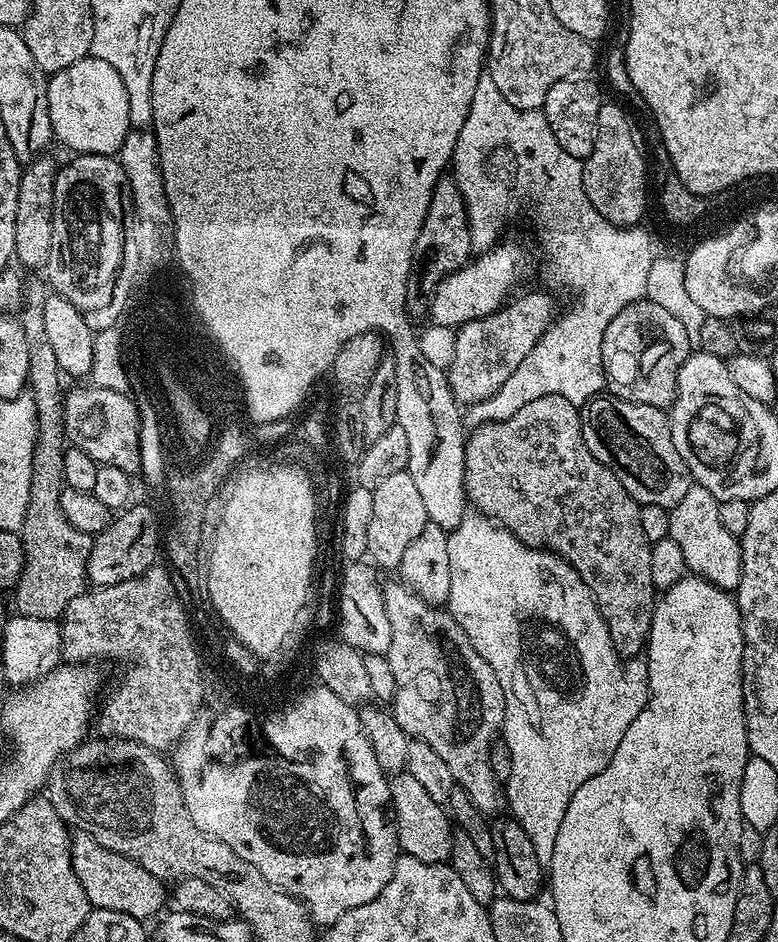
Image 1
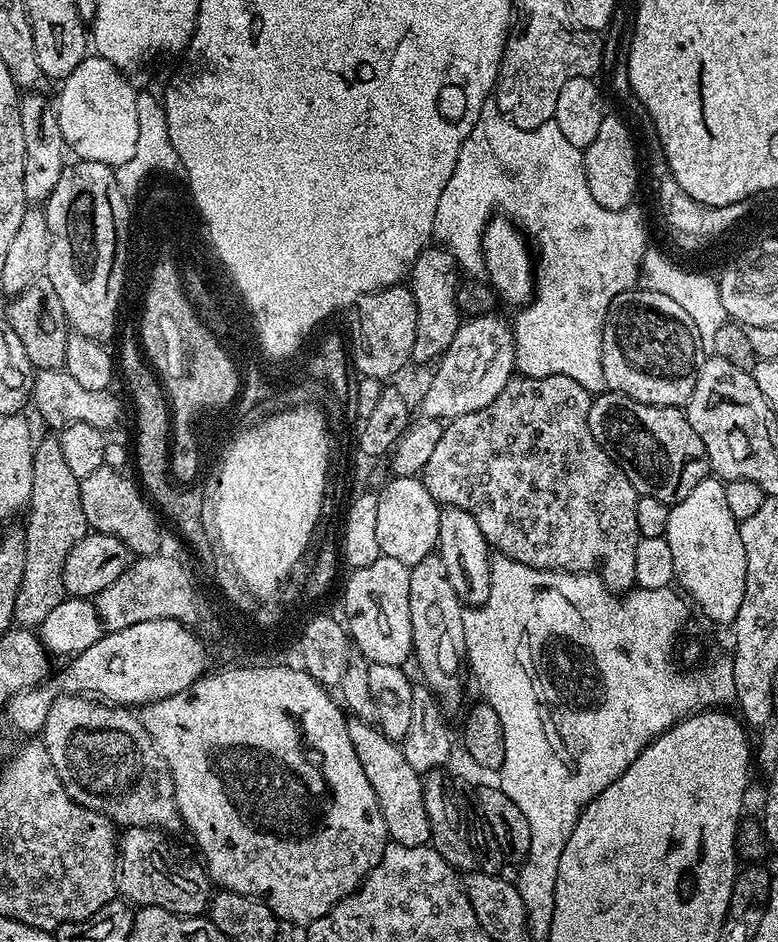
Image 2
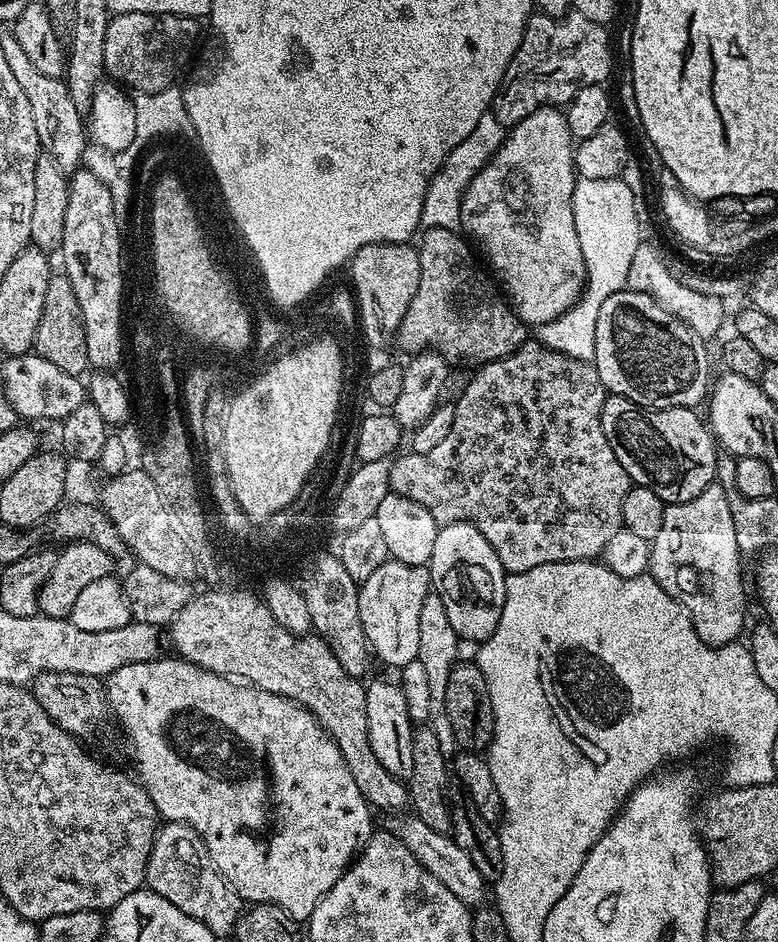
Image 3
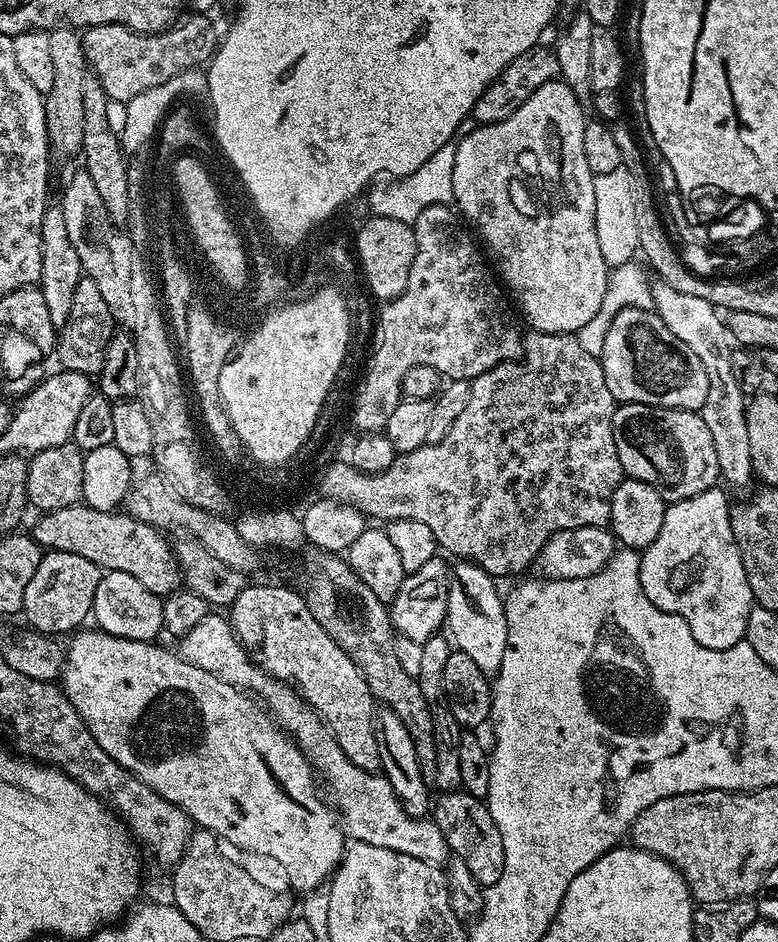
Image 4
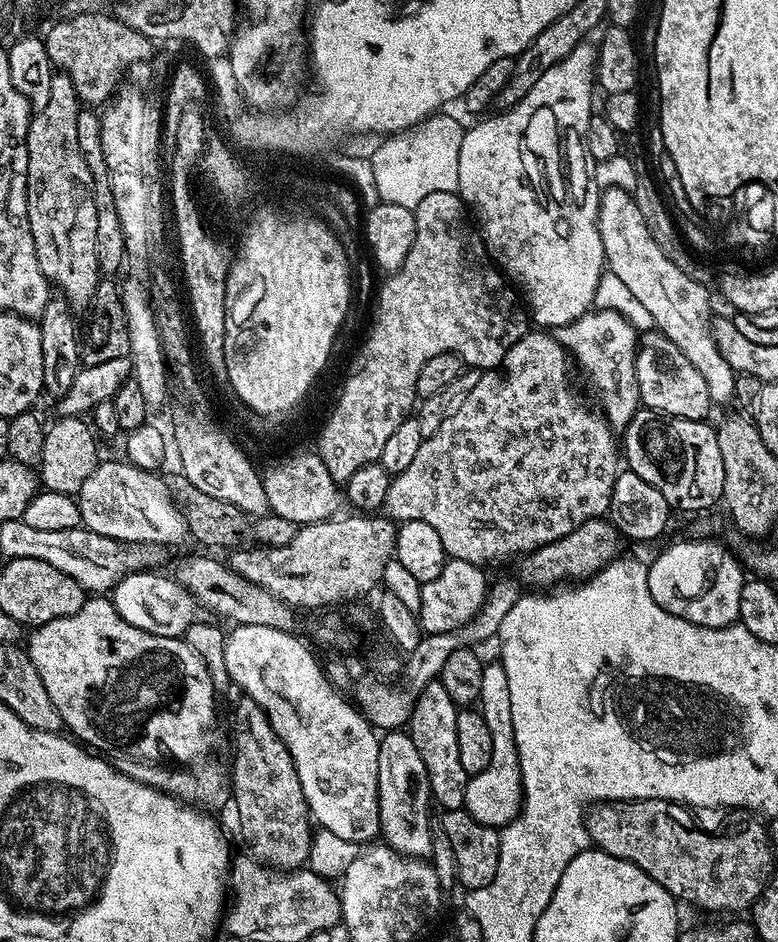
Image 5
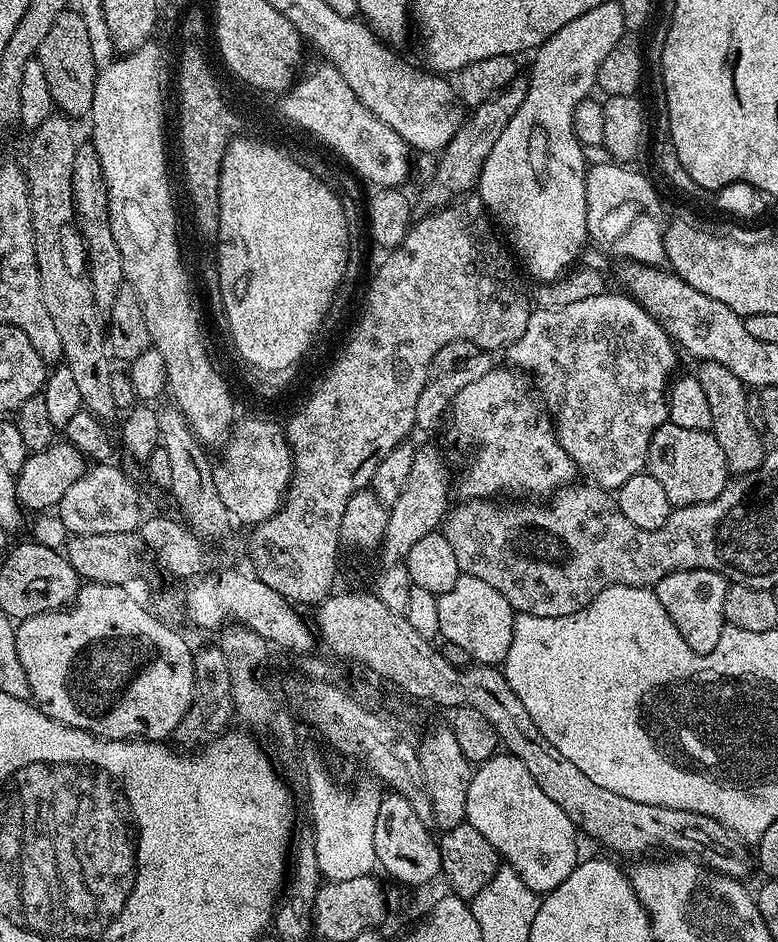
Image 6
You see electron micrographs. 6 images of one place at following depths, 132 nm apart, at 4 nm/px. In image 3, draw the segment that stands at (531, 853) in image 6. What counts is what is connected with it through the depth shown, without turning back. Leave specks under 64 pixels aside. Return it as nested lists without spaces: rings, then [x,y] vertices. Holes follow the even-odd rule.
[[[445,524],[438,530],[438,538],[434,538],[434,550],[426,567],[431,591],[442,598],[450,626],[454,626],[461,641],[482,642],[490,638],[498,626],[498,618],[502,618],[506,598],[506,573],[498,554],[494,554],[494,546],[472,524]]]

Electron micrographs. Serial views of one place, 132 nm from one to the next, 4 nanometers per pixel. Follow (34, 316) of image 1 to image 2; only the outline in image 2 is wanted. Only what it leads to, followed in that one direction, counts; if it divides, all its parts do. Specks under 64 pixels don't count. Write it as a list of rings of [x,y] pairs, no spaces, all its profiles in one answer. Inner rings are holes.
[[[48,434],[52,436],[39,437],[38,443],[32,449],[32,499],[26,505],[26,512],[29,512],[28,524],[26,523],[26,571],[22,573],[22,586],[18,586],[18,598],[14,602],[14,621],[19,627],[29,630],[39,629],[40,623],[46,618],[46,614],[50,614],[50,610],[54,610],[54,606],[58,606],[58,602],[62,602],[66,598],[64,591],[64,583],[62,582],[62,570],[66,566],[66,558],[70,558],[70,550],[74,550],[74,546],[78,546],[78,542],[82,537],[88,535],[90,529],[86,522],[86,513],[82,510],[82,494],[80,493],[80,478],[76,477],[70,470],[68,463],[65,461],[65,455],[62,454],[62,446],[60,445],[60,437],[56,434]]]

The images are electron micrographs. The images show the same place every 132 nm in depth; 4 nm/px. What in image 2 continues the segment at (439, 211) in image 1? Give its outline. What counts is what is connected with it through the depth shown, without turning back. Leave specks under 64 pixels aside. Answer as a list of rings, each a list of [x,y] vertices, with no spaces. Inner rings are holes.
[[[443,246],[432,247],[425,247],[419,258],[412,263],[410,273],[410,287],[416,307],[412,360],[420,364],[430,363],[429,365],[439,361],[440,357],[443,356],[444,351],[450,346],[450,342],[454,342],[454,334],[458,334],[462,323],[460,303],[456,301],[458,265],[455,258],[448,253],[447,248]]]

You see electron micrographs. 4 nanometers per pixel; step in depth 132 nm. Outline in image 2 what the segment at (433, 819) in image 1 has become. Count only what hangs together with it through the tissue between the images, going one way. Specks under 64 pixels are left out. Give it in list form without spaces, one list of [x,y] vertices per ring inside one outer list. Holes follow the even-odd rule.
[[[349,719],[350,742],[354,742],[354,754],[358,754],[358,762],[362,762],[362,771],[370,778],[370,786],[374,786],[374,798],[378,798],[378,806],[382,810],[382,818],[386,822],[386,830],[391,843],[402,846],[425,846],[432,839],[430,818],[426,818],[426,806],[422,802],[424,782],[421,773],[416,772],[403,754],[397,741],[386,738],[379,727],[367,720]]]

